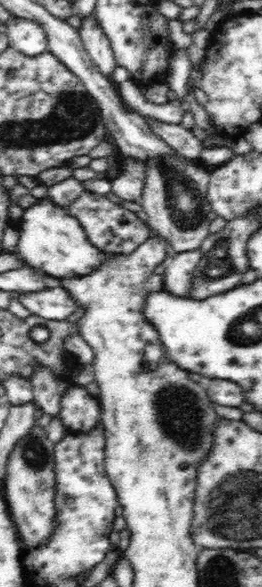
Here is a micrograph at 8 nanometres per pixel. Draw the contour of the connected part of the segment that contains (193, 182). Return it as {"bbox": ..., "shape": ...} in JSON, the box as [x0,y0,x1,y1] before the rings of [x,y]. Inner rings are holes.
{"bbox":[140,156,213,253],"shape":[[[156,156],[145,162],[144,187],[140,205],[148,217],[147,226],[164,237],[176,253],[196,251],[210,235],[213,212],[207,197],[209,170],[188,164],[176,156]]]}

